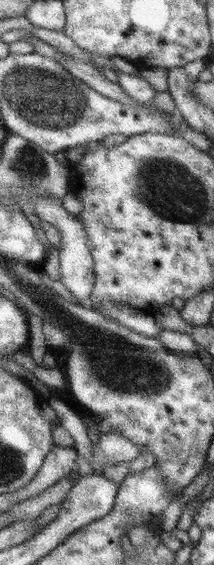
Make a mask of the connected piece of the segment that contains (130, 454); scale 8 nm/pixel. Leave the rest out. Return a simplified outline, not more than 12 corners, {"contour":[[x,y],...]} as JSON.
{"contour":[[108,432],[92,444],[96,461],[132,462],[140,450],[126,435]]}

